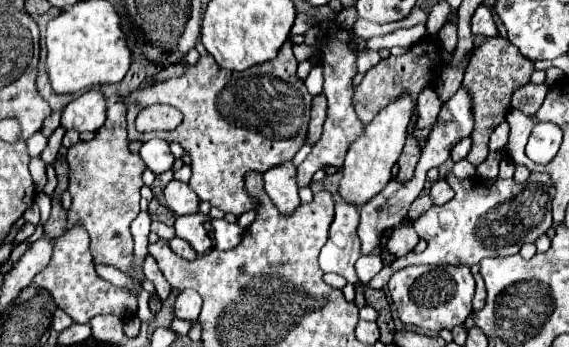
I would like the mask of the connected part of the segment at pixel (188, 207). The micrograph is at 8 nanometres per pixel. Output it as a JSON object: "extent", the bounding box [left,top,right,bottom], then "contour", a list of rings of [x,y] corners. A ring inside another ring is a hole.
{"extent":[164,179,200,217],"contour":[[[176,179],[170,181],[164,187],[164,199],[166,199],[166,207],[172,209],[178,217],[198,213],[200,199],[198,195],[194,195],[194,191],[186,183],[180,183]]]}

